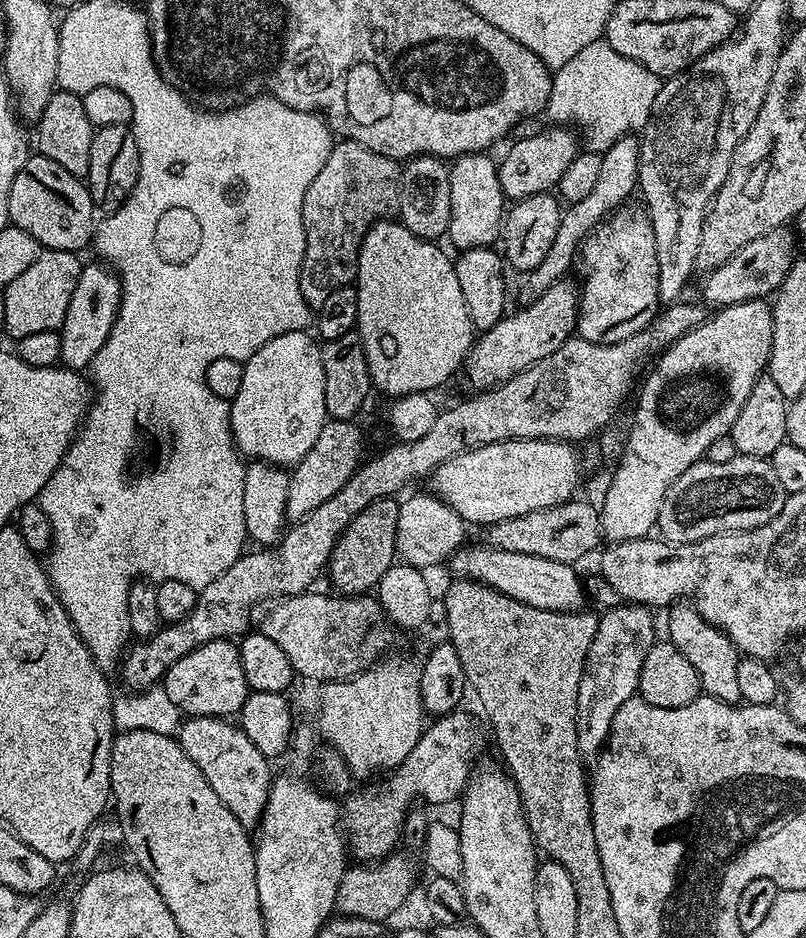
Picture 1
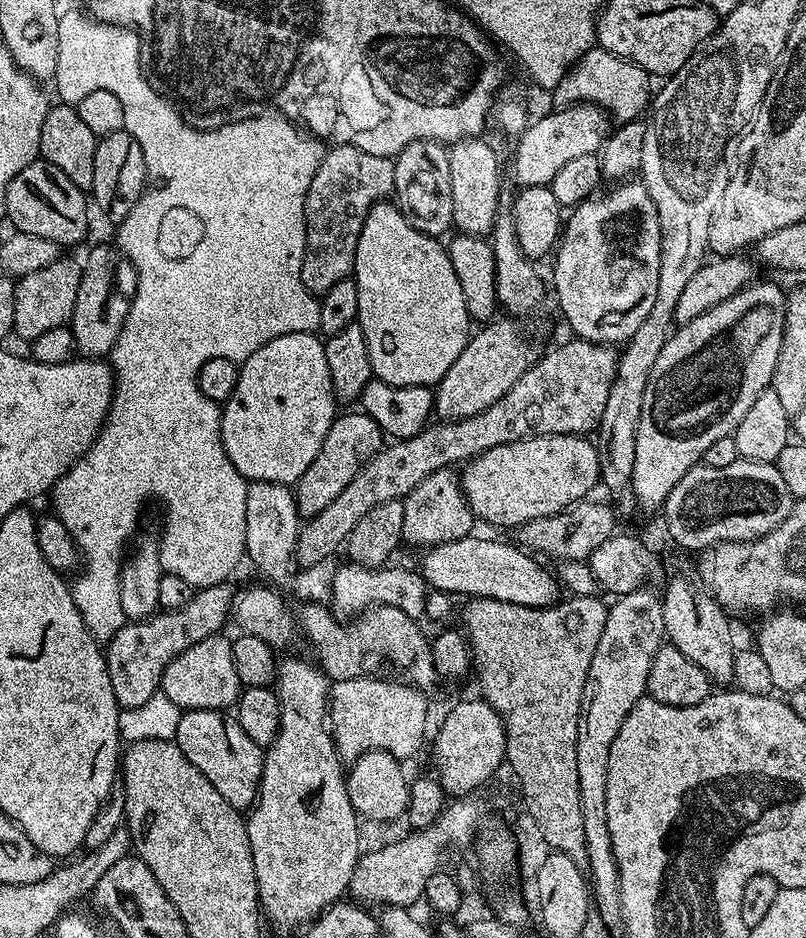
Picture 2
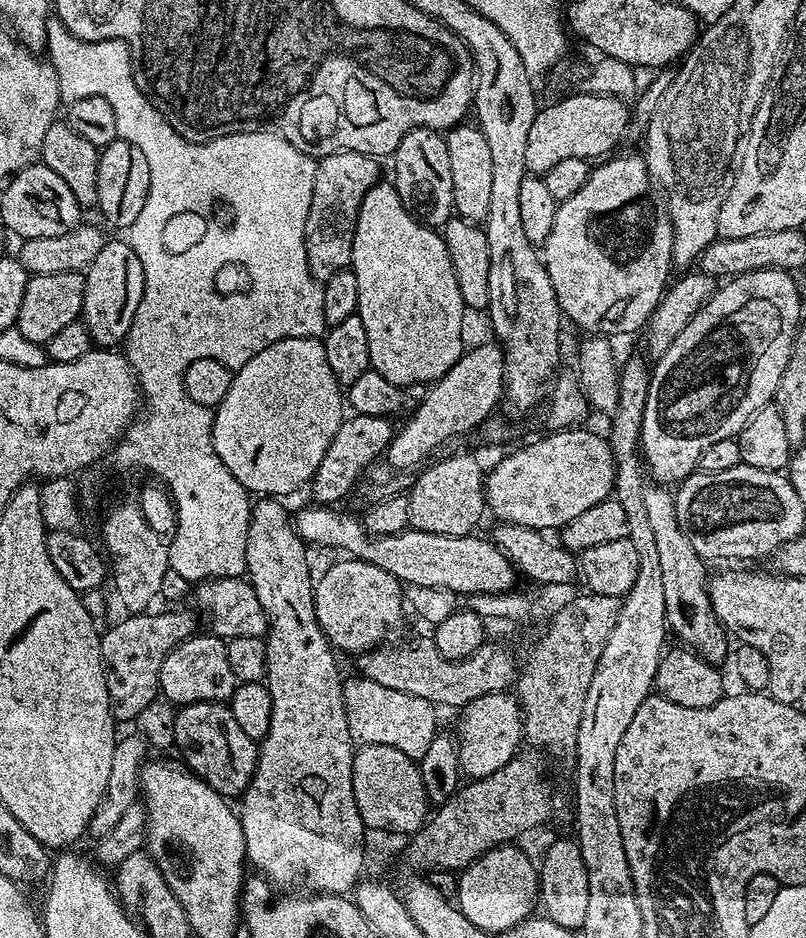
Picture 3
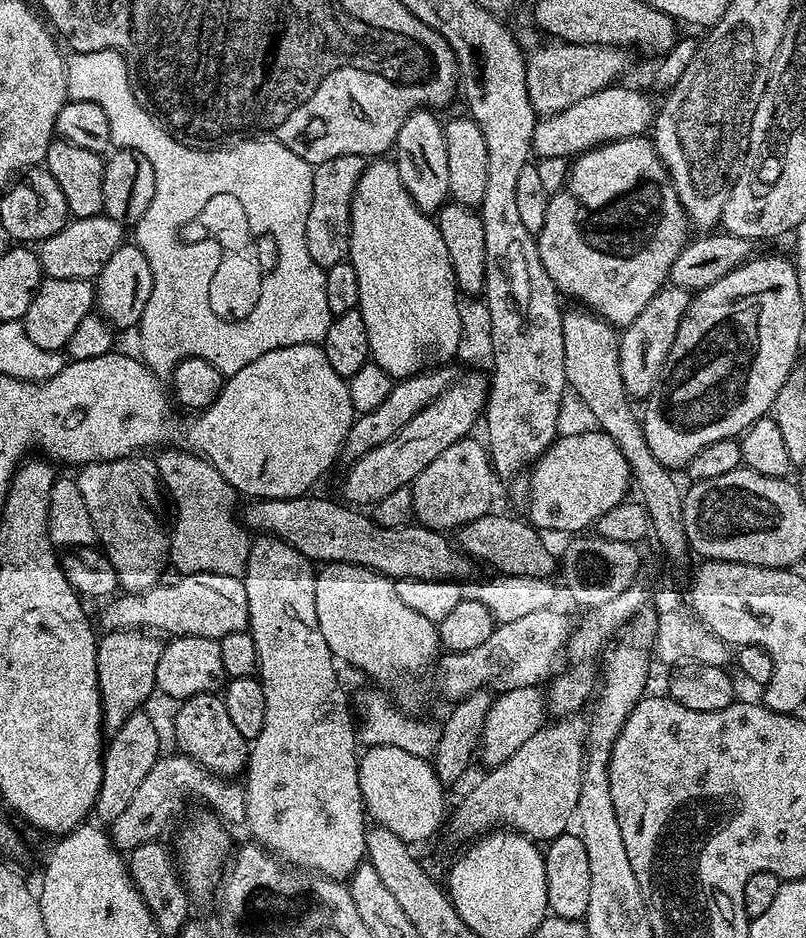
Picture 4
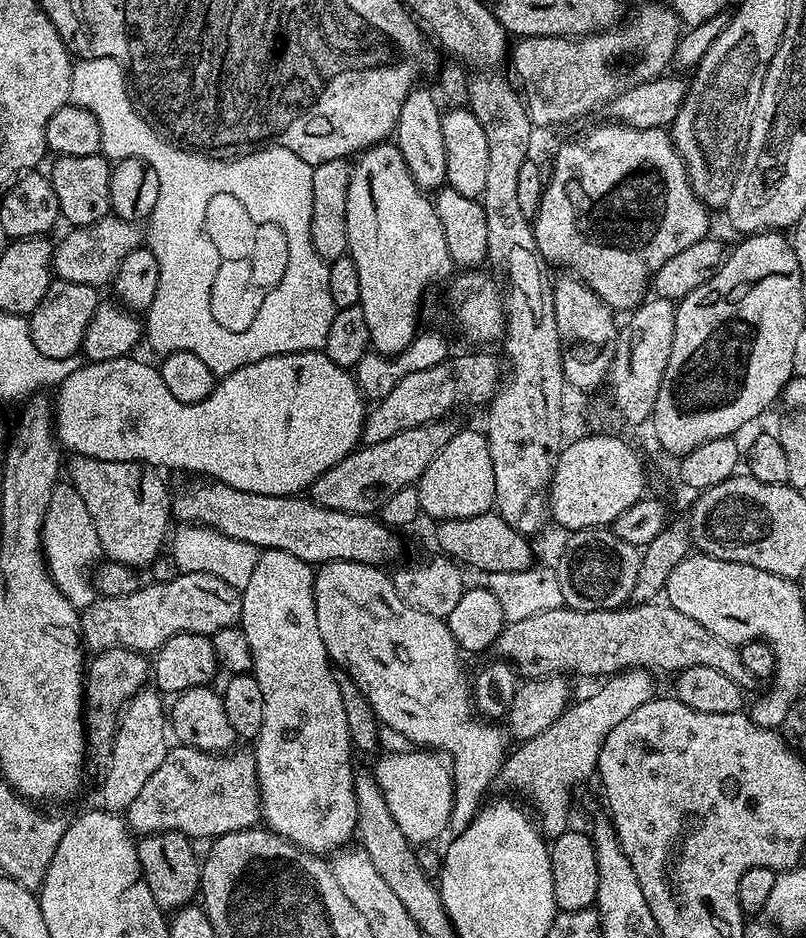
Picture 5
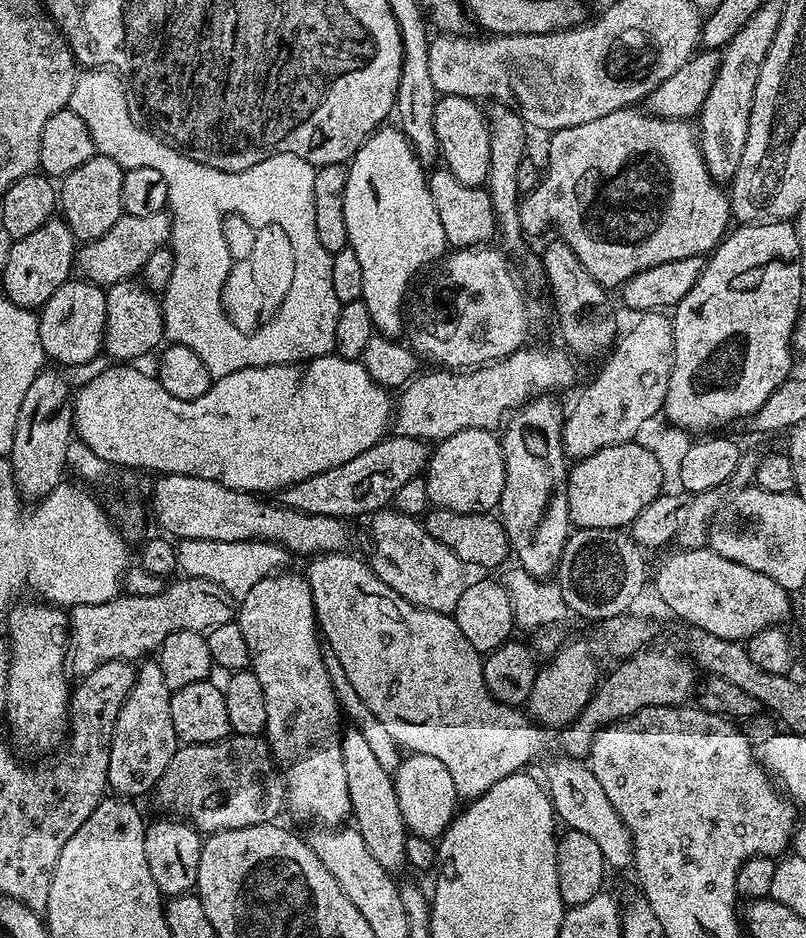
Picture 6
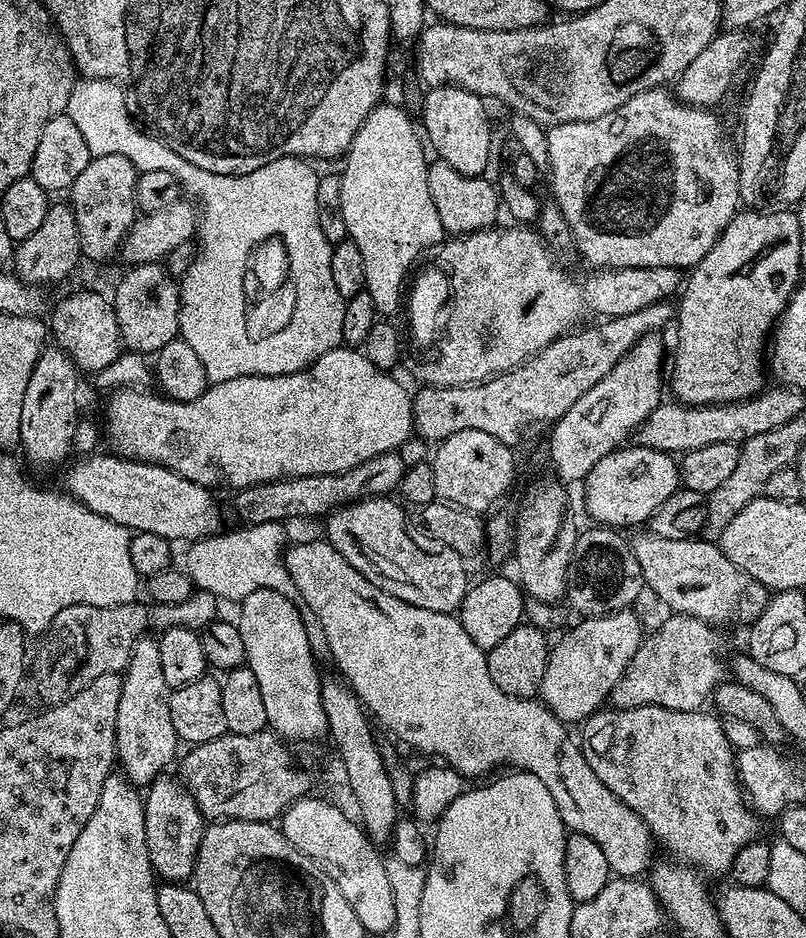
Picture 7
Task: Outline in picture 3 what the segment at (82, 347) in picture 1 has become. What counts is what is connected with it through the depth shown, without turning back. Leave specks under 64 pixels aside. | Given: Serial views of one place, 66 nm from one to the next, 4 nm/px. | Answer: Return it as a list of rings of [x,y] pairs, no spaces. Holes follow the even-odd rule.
[[[105,239],[102,250],[98,250],[94,262],[88,264],[83,277],[84,297],[80,314],[93,345],[109,350],[123,345],[144,293],[144,271],[142,262],[138,262],[138,254],[134,254],[127,239]]]

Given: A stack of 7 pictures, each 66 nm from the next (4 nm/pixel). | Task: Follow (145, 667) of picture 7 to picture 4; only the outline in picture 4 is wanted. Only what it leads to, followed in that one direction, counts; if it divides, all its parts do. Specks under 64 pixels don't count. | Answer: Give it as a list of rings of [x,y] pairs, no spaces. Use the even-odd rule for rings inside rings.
[[[141,710],[130,714],[130,718],[126,718],[126,722],[122,722],[120,729],[111,733],[107,741],[102,766],[102,786],[98,790],[94,809],[94,816],[97,816],[95,819],[101,825],[111,826],[114,818],[118,818],[122,810],[126,810],[126,805],[134,799],[142,778],[150,774],[150,766],[154,766],[154,762],[162,755],[160,732],[156,729],[155,722],[146,713],[147,711]]]

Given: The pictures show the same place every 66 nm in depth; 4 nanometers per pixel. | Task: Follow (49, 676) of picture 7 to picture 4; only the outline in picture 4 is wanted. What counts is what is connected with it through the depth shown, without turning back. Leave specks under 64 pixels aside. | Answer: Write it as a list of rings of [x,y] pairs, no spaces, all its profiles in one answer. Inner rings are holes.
[[[189,572],[174,586],[155,586],[136,595],[117,595],[109,599],[103,608],[101,629],[109,632],[120,632],[124,628],[151,630],[156,634],[169,632],[167,635],[172,638],[197,636],[220,641],[226,638],[226,634],[245,631],[250,618],[243,579],[209,572]]]

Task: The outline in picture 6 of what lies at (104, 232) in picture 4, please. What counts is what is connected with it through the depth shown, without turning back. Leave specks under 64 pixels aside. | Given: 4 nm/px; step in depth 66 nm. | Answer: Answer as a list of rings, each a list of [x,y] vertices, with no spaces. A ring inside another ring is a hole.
[[[167,211],[154,214],[122,215],[102,238],[79,245],[75,267],[83,279],[101,286],[131,280],[143,269],[144,263],[160,248],[169,243],[172,234],[172,221]]]

